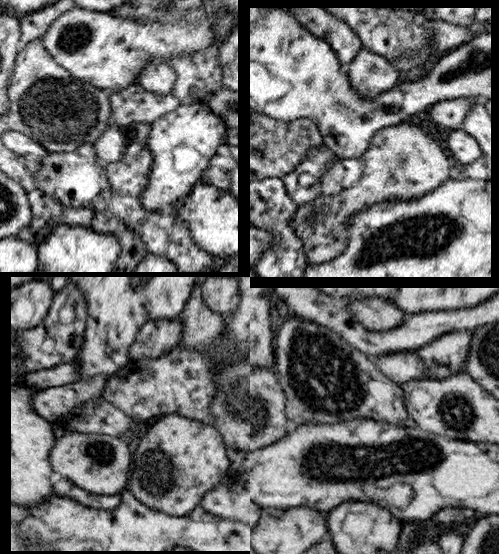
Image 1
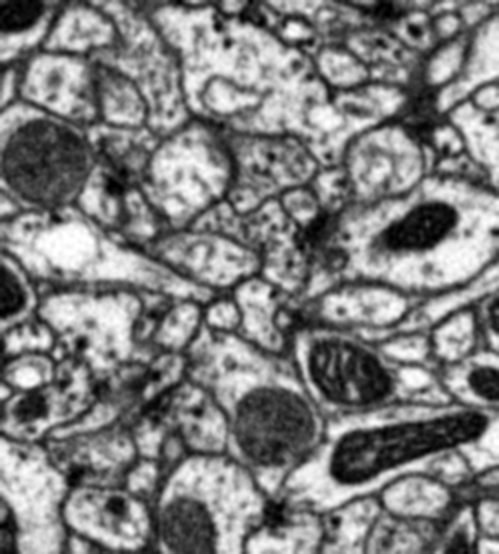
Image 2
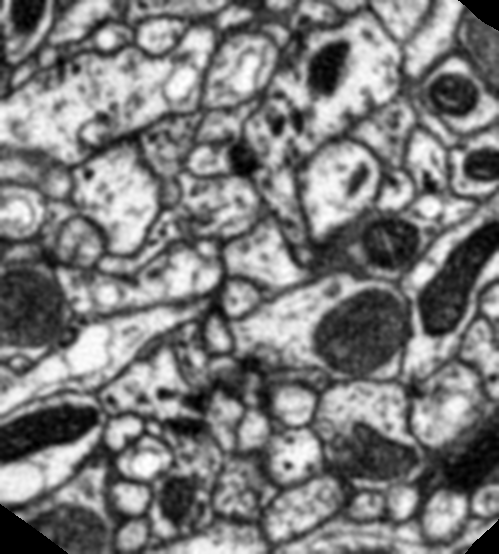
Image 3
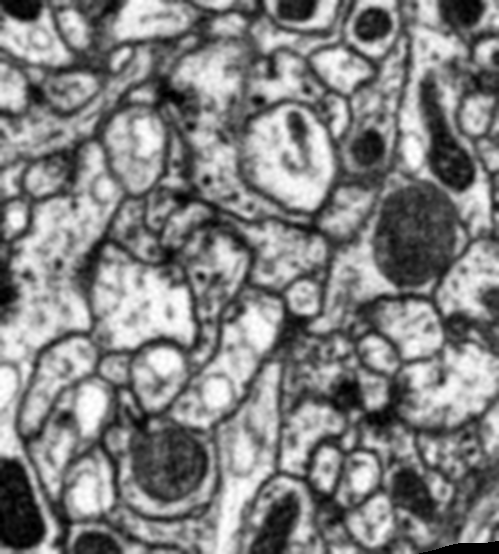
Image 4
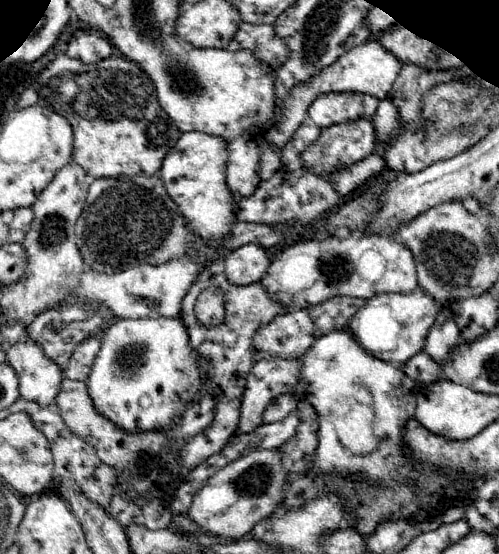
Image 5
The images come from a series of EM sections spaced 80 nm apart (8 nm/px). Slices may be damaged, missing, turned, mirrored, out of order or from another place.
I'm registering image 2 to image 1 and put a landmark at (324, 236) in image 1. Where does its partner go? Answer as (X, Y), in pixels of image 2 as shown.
(327, 246)

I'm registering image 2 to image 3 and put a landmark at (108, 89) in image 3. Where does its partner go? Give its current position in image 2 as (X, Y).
(262, 68)

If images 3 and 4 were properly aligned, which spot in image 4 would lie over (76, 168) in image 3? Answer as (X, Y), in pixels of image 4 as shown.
(99, 328)

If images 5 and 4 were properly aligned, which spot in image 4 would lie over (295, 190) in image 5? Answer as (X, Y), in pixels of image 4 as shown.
(324, 380)

